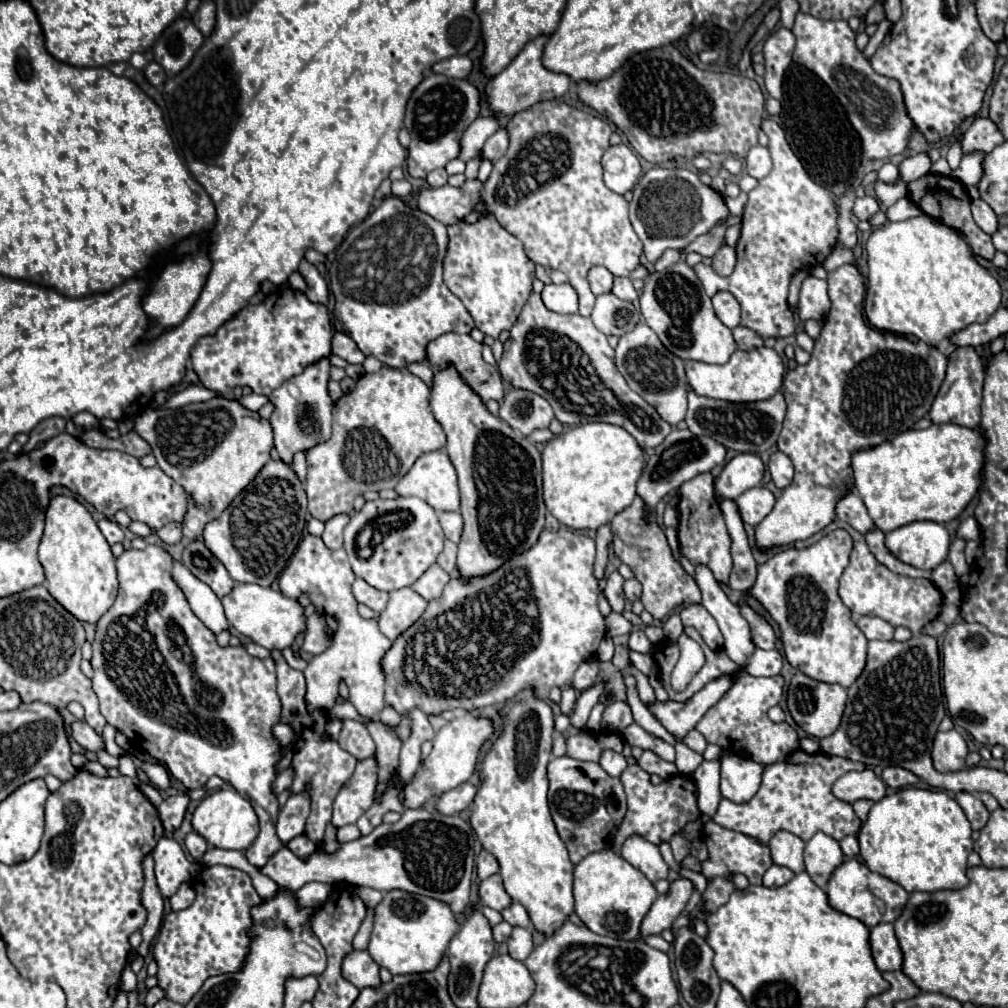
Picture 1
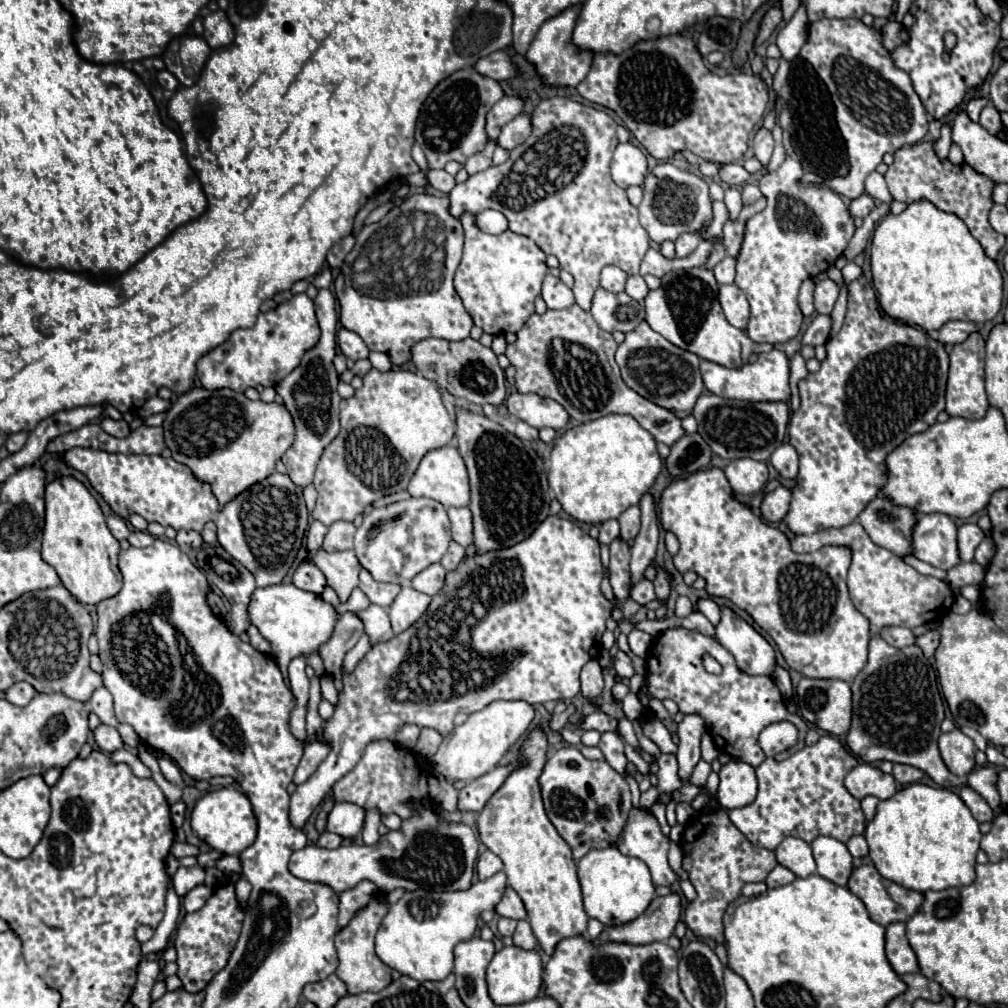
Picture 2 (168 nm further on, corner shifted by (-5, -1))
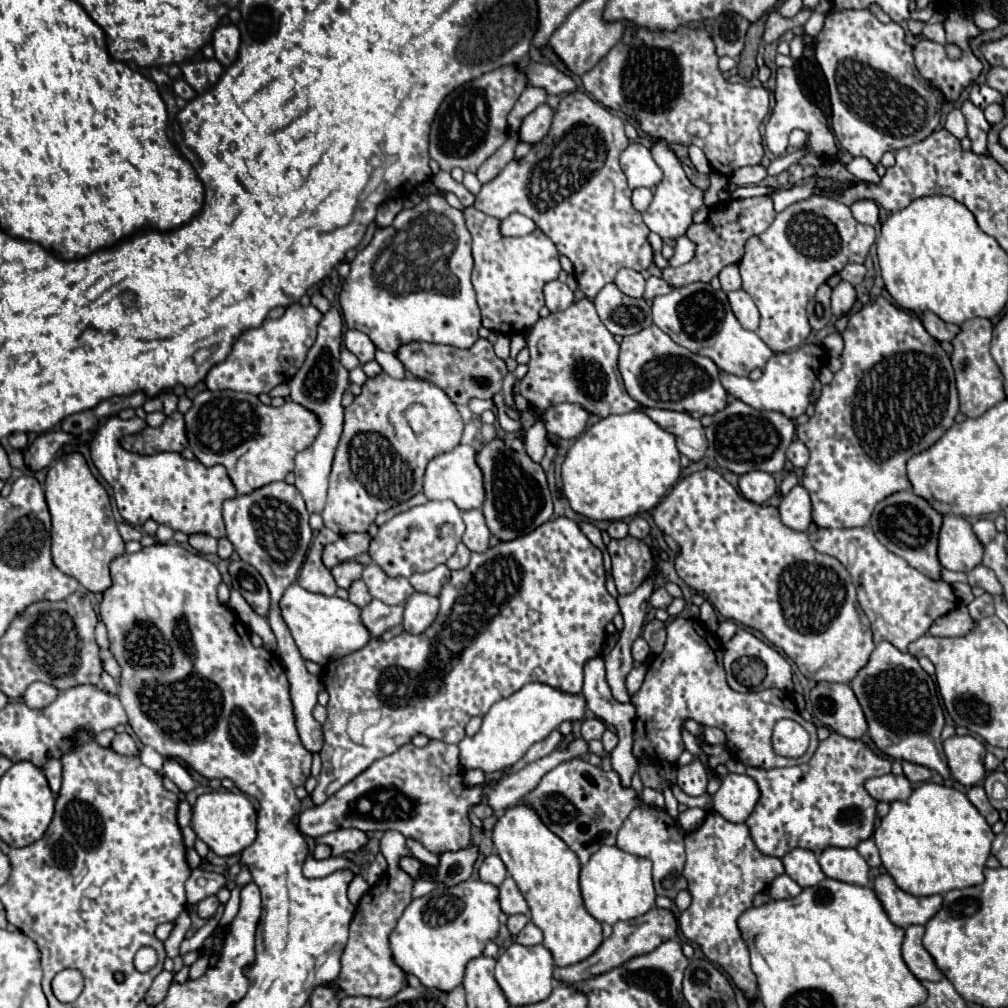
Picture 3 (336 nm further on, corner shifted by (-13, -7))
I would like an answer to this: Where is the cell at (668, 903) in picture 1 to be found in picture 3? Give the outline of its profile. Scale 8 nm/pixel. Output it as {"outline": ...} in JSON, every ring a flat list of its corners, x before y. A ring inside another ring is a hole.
{"outline":[[654,907,654,909,650,909,648,913,644,913,642,917,616,923,612,935,610,935,608,939,604,939,602,945,600,945,590,957,586,957,586,959,580,961,580,963,568,965,568,967,556,967,556,969,554,969,554,979,560,981,560,983,576,983,576,981,584,981,584,979,596,977,596,975,600,975,600,973,604,973,604,971,610,971,610,969,618,967,618,965,626,963,628,959,632,959,632,957,636,957,636,955,644,955,644,953,654,951,660,943,664,943,664,941,668,941,668,939,676,939,676,933,678,933,676,915,674,915,670,909]]}

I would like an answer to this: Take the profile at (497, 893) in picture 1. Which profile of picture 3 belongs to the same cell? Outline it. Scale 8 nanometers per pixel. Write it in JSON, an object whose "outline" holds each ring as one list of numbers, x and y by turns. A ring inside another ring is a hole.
{"outline":[[470,879,452,889,444,889,436,897,428,893,414,899,390,935,394,963,404,973,416,975,424,987,452,991,462,983,466,963,480,957,484,945,498,935,498,895,498,887]]}

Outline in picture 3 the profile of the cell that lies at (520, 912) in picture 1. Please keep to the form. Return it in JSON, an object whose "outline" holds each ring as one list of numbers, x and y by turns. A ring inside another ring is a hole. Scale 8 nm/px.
{"outline":[[506,877,504,883,500,885,500,907,506,915,520,915,520,913,528,915,530,913,528,903,522,897,522,893,512,877]]}

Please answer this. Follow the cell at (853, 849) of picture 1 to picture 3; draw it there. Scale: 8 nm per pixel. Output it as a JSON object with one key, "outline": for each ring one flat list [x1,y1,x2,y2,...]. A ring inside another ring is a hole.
{"outline":[[864,839,858,843,858,853,866,859,866,863,870,867,880,867,880,855,878,855,878,847,874,843,874,839]]}

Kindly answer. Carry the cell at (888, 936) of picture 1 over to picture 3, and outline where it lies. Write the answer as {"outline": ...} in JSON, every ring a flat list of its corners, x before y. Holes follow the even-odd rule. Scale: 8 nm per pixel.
{"outline":[[910,925,904,933,906,935,904,935,904,943,902,943,902,959,908,965,908,969,914,973,914,977,920,981,944,979,944,975,934,965,934,959,928,957,928,951,922,945,924,927,922,925]]}

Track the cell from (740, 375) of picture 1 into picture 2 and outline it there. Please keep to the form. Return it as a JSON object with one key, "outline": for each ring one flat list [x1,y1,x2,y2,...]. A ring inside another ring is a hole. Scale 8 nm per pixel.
{"outline":[[772,349,770,353,760,353,756,363,746,363,740,369,726,369,718,363,702,361,700,363,704,385,710,393,716,393,724,399,740,399,740,401,790,401,790,361,784,351]]}

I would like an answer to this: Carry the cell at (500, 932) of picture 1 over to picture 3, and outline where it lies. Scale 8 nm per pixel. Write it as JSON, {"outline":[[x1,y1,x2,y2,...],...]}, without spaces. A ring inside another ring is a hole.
{"outline":[[512,915,512,917,508,917,506,927,508,927,508,931,512,933,512,937,516,937,516,935,524,929,526,923,528,923,528,917,526,917,526,915]]}

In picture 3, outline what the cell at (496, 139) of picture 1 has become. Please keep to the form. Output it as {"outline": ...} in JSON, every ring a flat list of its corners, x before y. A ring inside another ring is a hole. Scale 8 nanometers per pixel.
{"outline":[[544,103,524,119,524,123,518,131,520,141,524,141,528,145,540,143,540,139,548,133,550,123,552,123,552,109]]}

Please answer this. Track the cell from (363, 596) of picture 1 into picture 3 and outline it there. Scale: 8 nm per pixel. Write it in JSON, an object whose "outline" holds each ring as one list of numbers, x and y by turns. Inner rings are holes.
{"outline":[[370,563,364,567,362,581,366,583,370,595,388,605,404,605,406,599,414,593,412,585,404,577,388,577,378,565]]}

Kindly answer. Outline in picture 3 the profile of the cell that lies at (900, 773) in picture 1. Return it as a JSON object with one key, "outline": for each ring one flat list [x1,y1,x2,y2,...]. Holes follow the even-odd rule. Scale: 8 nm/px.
{"outline":[[902,761,902,767,904,767,904,775,910,783,924,783,924,781,930,781,930,777,932,777,932,771,922,765]]}

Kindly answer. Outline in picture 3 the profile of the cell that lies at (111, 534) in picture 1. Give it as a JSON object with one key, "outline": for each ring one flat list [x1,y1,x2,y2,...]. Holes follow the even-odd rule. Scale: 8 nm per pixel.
{"outline":[[120,523,118,529,120,529,120,535,122,535,124,541,140,541,140,537,142,537,142,533,128,523]]}

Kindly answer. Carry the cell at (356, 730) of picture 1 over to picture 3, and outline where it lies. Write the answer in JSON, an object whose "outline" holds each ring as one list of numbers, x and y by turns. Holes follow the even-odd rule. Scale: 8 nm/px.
{"outline":[[430,741,426,747,418,749,412,743,406,743,396,753,386,755,386,757,378,759,376,763,372,763,354,781,350,781,338,793,334,793,332,797,328,797,326,803,304,811,300,815,298,829,304,835,308,835,308,837,320,837,320,835,326,835,330,831,336,831,340,827,356,827,356,829,362,829,362,831,388,831,388,829,394,829,394,831,400,831,404,837,412,837,412,839,420,841,432,853,458,851,458,849,470,845,468,809,472,805,480,803,480,799,482,799,482,787,480,785,476,785,476,787,464,787,464,783,462,783,462,771,460,771,460,763,458,763,458,747,456,745,446,745,442,741],[384,789,394,789,396,793,400,793,402,797,406,797,408,801,412,801,412,807,410,809,398,809,400,805,382,805,382,799,374,799,374,795,378,791,384,791],[362,797,370,799,372,805,374,805,374,809,370,809,370,811,358,811,356,809,356,803]]}

